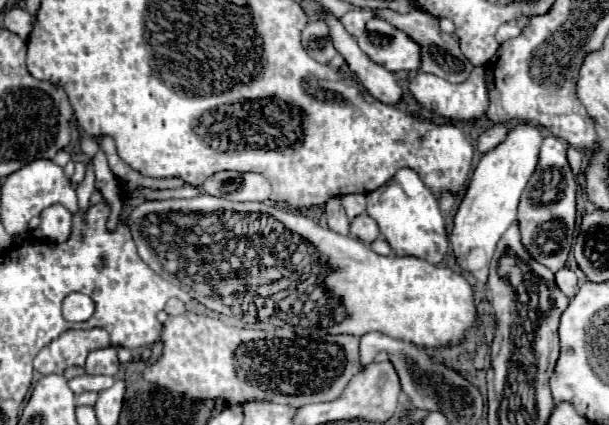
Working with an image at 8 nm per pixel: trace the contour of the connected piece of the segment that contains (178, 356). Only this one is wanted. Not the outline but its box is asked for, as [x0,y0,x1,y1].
[143,312,361,406]

